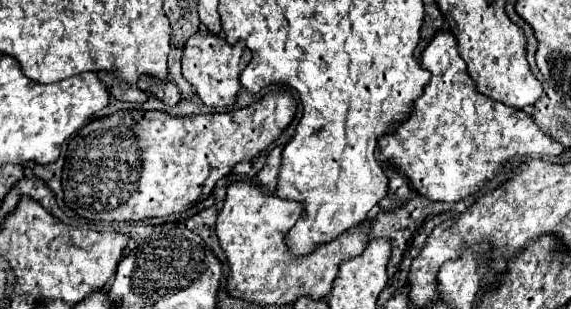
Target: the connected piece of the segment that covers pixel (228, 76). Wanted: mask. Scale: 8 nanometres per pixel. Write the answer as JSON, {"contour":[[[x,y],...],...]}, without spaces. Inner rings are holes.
{"contour":[[[199,31],[185,43],[185,55],[183,55],[183,77],[195,87],[197,95],[207,107],[213,109],[225,109],[231,107],[237,99],[237,93],[241,89],[239,75],[249,65],[251,51],[245,49],[245,43],[229,45],[223,37],[217,37],[209,31]]]}

